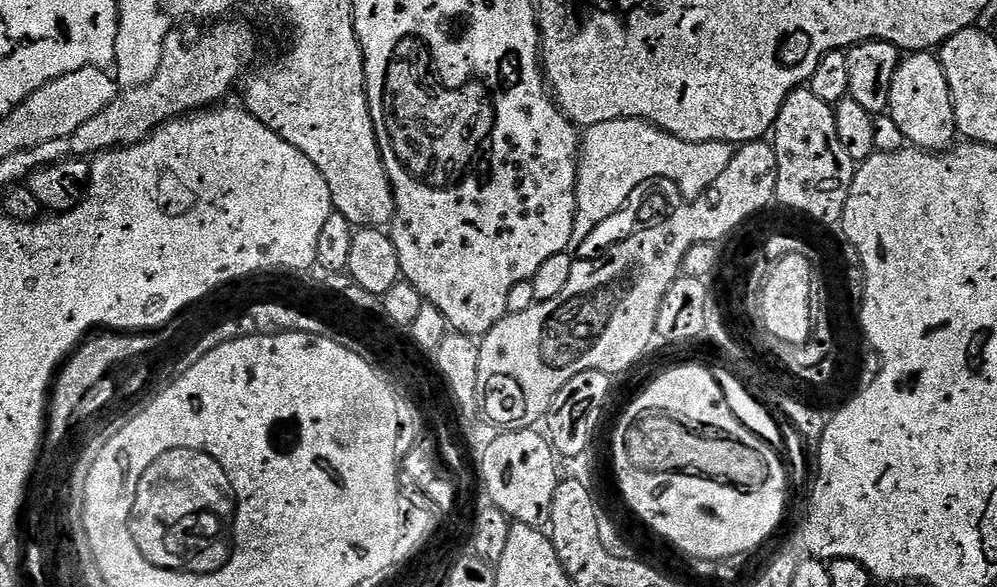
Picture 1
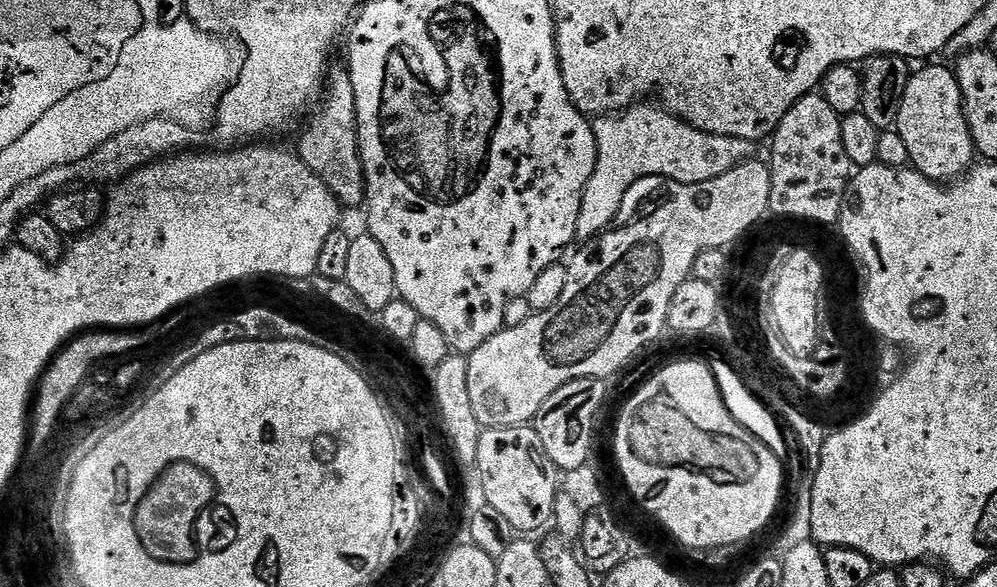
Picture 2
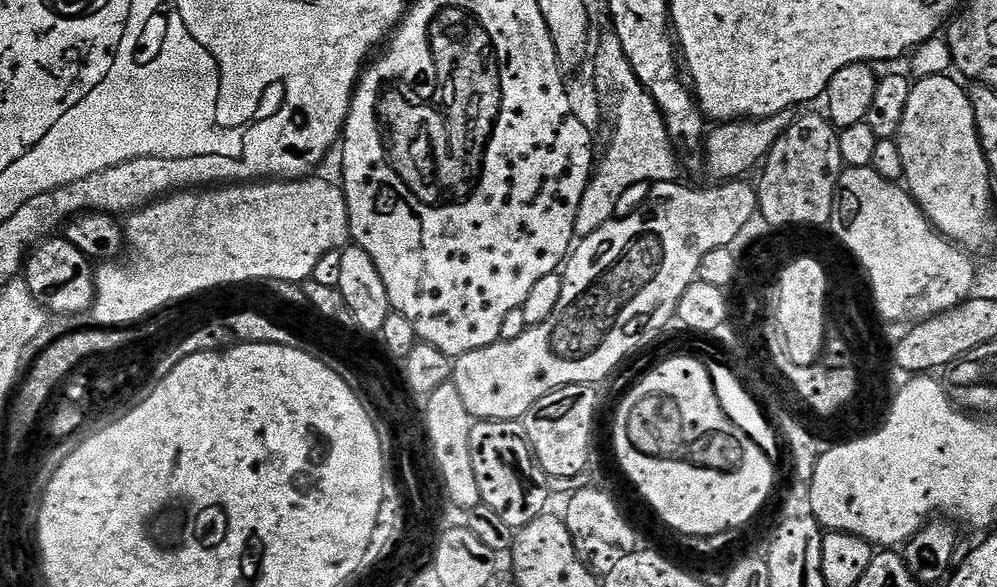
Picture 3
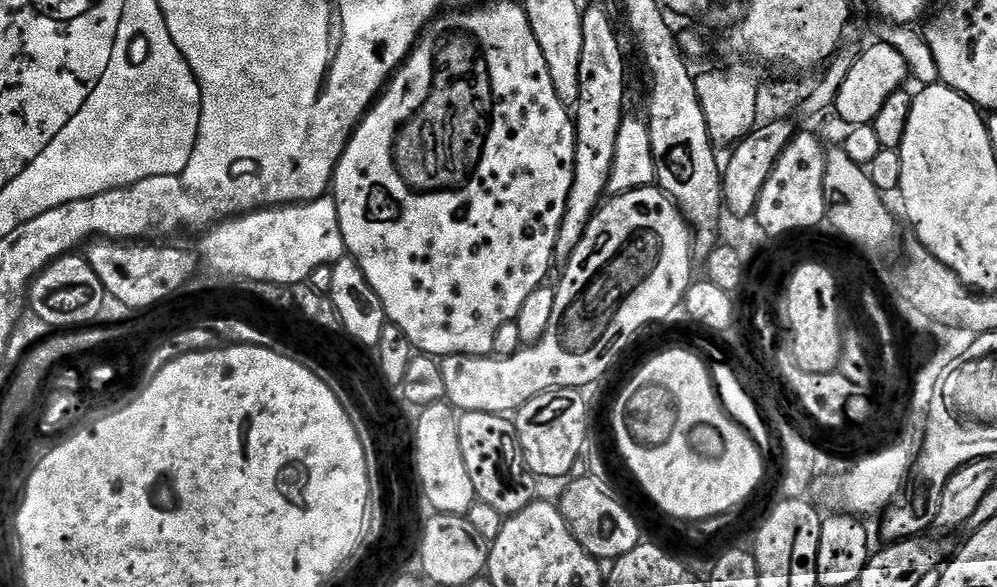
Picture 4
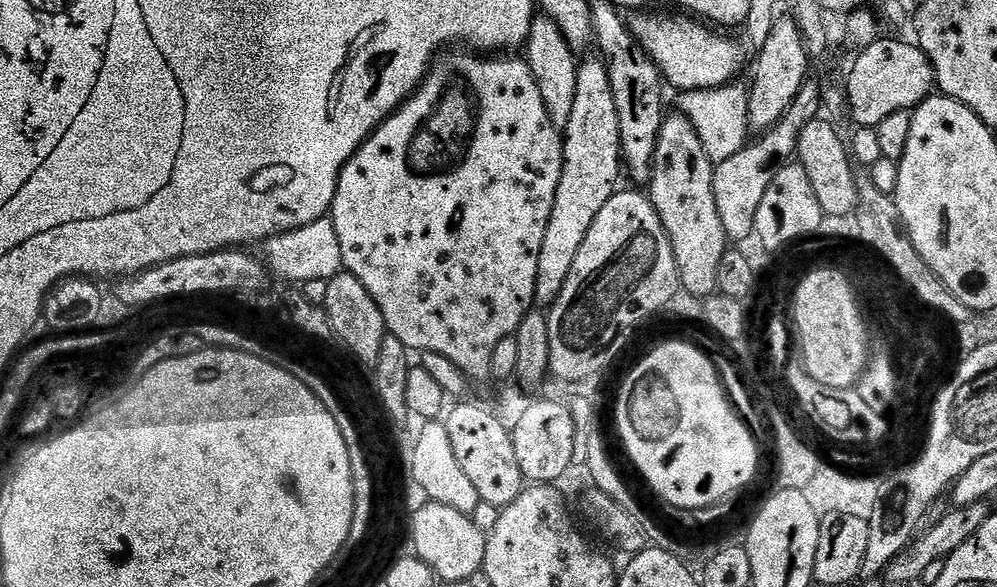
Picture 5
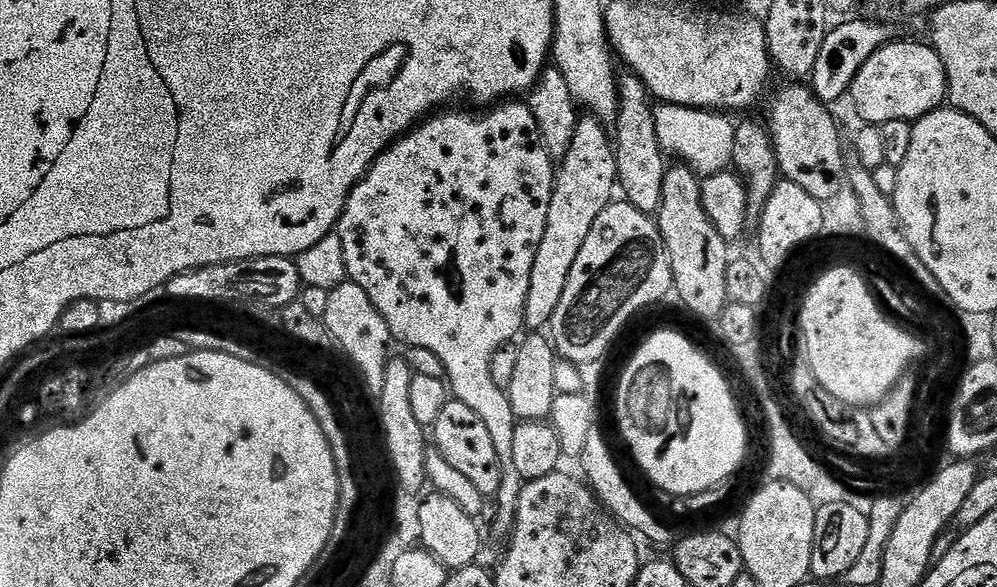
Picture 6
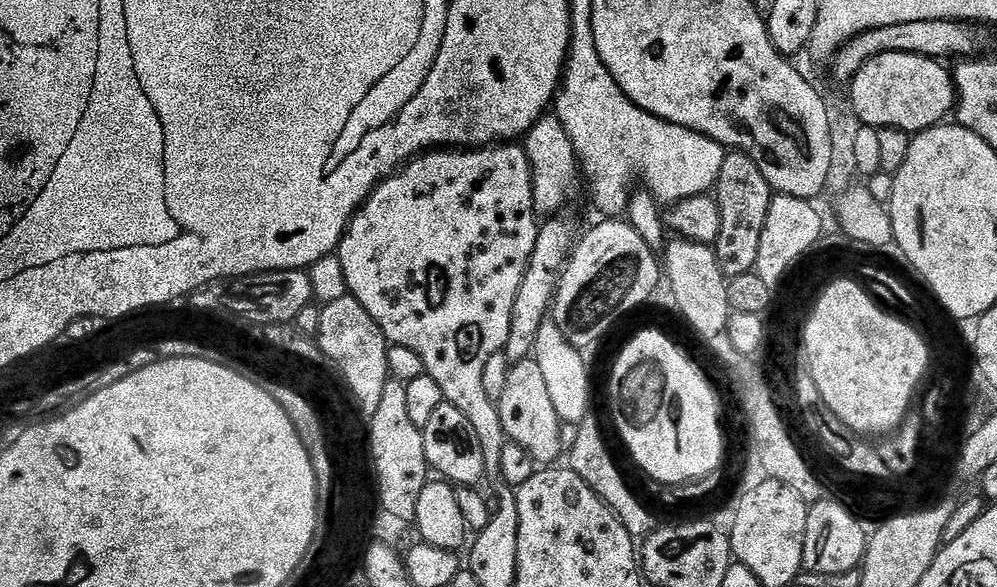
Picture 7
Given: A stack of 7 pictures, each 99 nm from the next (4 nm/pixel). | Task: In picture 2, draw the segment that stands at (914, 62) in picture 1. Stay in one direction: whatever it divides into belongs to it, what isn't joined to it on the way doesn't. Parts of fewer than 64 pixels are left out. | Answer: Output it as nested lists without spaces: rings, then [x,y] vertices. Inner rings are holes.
[[[931,64],[924,66],[929,68],[924,68],[921,72],[913,71],[909,75],[906,94],[902,94],[902,110],[898,110],[898,122],[894,130],[902,134],[902,139],[910,149],[911,167],[922,173],[927,180],[952,182],[973,167],[976,147],[972,144],[970,126],[964,117],[964,99],[955,71],[951,67],[943,68],[940,64]]]

